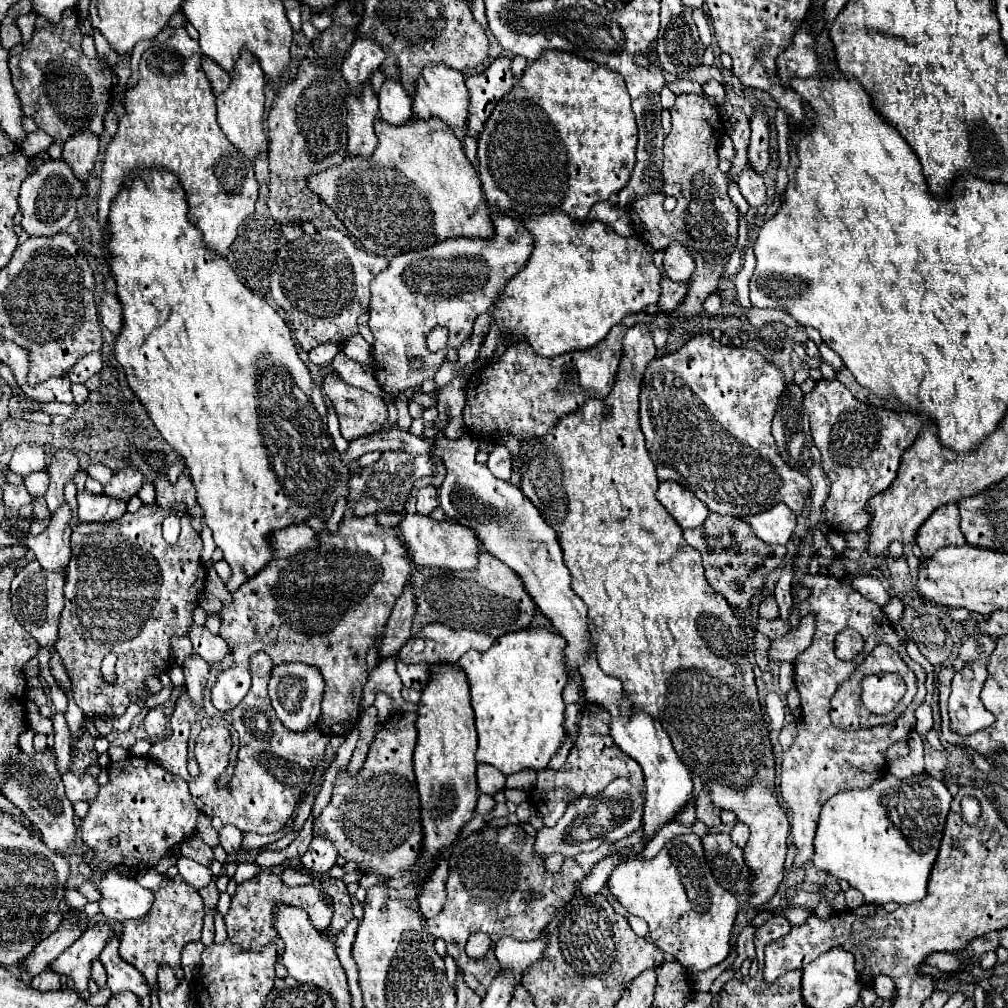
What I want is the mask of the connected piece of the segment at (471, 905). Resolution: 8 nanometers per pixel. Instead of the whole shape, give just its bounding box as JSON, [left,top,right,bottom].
[426,825,644,997]

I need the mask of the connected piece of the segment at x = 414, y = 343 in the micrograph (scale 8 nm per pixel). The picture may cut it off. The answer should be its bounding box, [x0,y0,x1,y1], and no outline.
[370,213,534,395]

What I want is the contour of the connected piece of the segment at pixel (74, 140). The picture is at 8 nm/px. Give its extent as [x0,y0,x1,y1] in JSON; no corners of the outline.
[62,133,98,185]

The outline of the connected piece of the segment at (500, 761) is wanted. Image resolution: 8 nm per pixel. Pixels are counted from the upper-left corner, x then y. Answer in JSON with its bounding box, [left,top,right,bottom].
[458,627,568,775]

